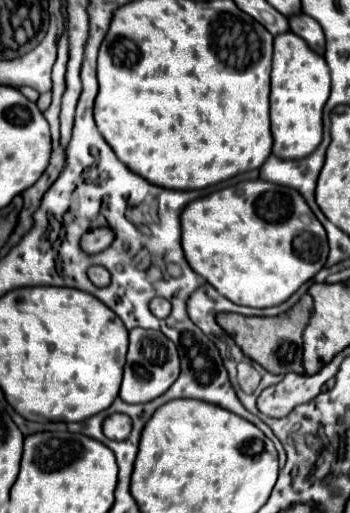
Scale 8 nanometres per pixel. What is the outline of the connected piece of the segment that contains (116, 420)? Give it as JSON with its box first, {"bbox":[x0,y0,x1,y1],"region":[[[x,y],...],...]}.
{"bbox":[103,414,131,440],"region":[[[111,414],[103,422],[103,434],[109,440],[125,440],[131,432],[131,418],[127,414]]]}

